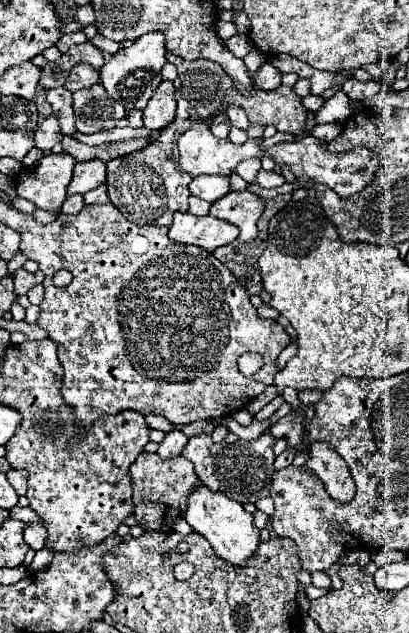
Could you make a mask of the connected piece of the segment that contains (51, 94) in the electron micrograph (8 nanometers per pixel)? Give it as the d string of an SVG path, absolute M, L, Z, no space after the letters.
M56 87L56 89L48 89L46 91L46 99L52 105L54 115L58 117L60 123L60 131L64 135L74 135L76 127L74 127L74 111L72 111L72 93L66 87Z

